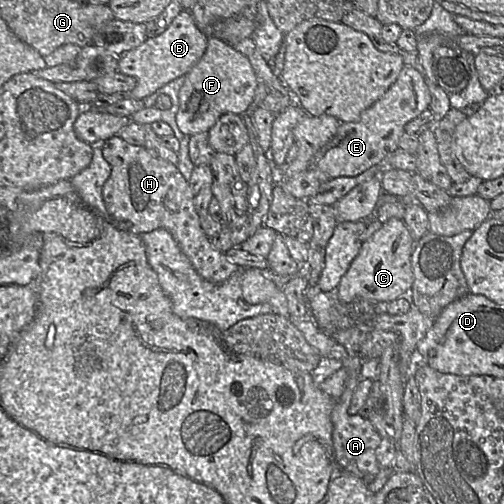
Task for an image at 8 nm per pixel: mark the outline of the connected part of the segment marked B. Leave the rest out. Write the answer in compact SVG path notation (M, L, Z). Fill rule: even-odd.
M181 10L163 33L147 38L136 48L118 56L118 71L137 80L136 86L125 96L143 100L174 79L186 75L203 56L207 41L208 37L196 26L191 13Z

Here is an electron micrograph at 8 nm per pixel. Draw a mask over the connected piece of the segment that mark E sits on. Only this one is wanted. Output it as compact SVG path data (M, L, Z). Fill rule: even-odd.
M404 65L397 80L357 121L340 124L335 136L316 152L312 165L332 179L357 176L374 165L383 164L398 149L405 125L427 109L430 102L430 91L421 73Z

